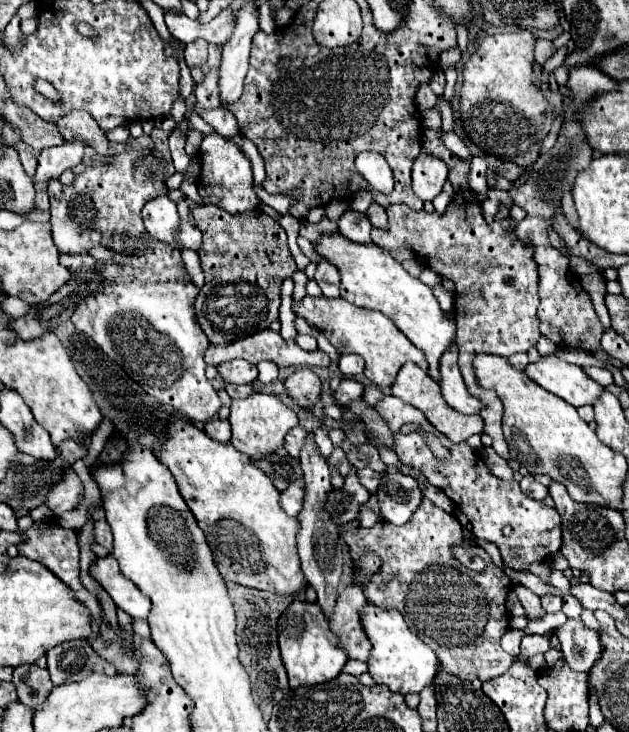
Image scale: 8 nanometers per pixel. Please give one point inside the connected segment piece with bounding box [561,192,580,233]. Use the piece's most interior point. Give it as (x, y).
(567, 205)

